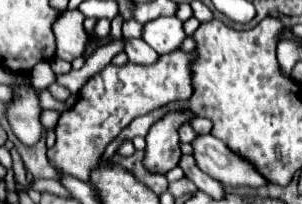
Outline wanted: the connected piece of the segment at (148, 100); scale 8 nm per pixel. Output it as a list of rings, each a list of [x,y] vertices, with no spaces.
[[[173,52],[171,56],[161,56],[159,64],[153,66],[139,66],[131,62],[125,66],[107,64],[101,72],[85,82],[77,96],[77,102],[61,114],[57,122],[59,128],[55,128],[57,142],[47,150],[49,164],[63,174],[87,182],[91,172],[99,166],[107,144],[113,142],[119,132],[137,116],[163,108],[169,102],[191,98],[191,66],[195,60],[197,52]]]

